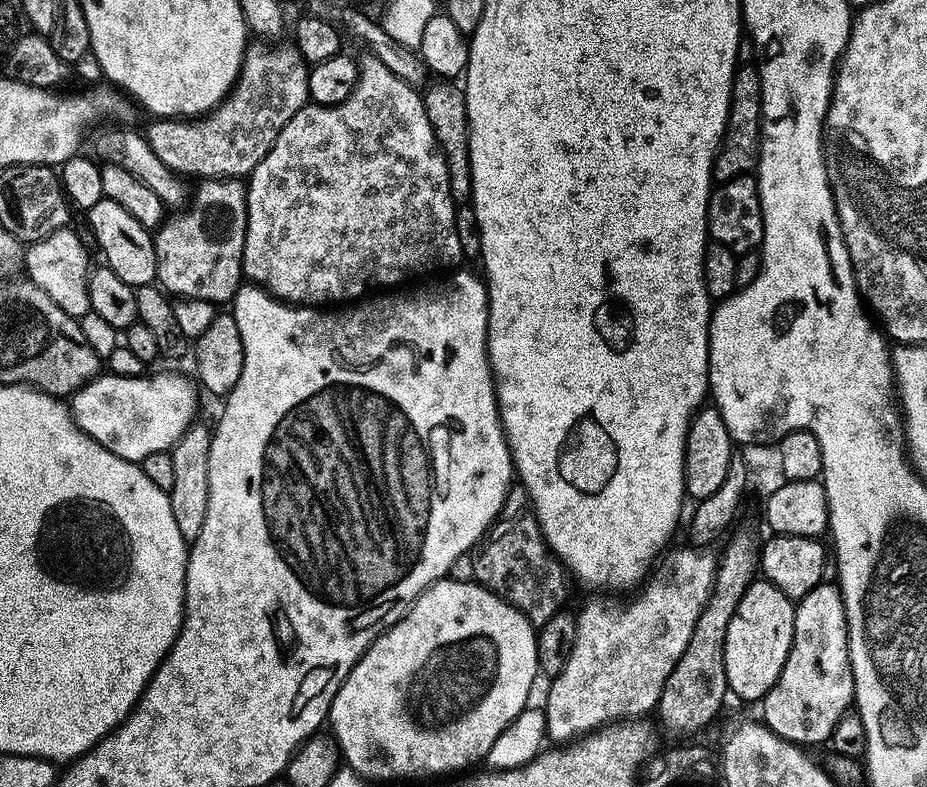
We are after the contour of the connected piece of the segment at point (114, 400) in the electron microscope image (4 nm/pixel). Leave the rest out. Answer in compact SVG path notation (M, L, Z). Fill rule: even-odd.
M101 374L70 400L76 425L92 440L109 448L123 460L143 462L150 454L171 452L192 427L196 416L198 388L184 376L122 378Z

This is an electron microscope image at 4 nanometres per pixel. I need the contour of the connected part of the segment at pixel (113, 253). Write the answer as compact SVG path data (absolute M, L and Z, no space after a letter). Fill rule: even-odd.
M102 199L86 212L86 218L96 235L96 244L104 255L103 263L110 270L114 270L114 274L118 274L122 282L135 289L147 288L157 283L156 237L146 226L142 226L142 222L138 222L138 218L134 218L134 214L130 214L130 210L122 210L118 202Z

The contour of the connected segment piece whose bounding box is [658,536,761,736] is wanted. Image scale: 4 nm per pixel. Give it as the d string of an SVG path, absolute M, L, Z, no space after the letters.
M740 536L729 546L723 560L719 563L716 574L716 589L702 618L698 618L698 626L694 630L694 638L690 638L690 646L678 662L674 674L664 687L660 699L658 717L668 732L676 736L692 736L712 724L712 719L720 712L724 699L729 699L728 679L726 678L726 634L730 630L730 622L748 592L751 584L757 583L760 567L761 549L748 536Z

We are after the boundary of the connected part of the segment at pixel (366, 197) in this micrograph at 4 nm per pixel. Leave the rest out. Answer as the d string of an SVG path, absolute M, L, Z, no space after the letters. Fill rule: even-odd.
M365 55L363 57L364 61L360 64L360 76L357 64L352 60L344 59L337 58L330 62L317 64L311 69L309 78L311 103L313 105L321 104L324 108L307 106L302 109L282 130L281 136L274 142L265 160L253 170L246 184L248 189L248 233L244 251L245 277L255 287L262 288L276 299L293 306L318 309L323 309L325 306L348 306L353 302L363 301L373 290L396 290L407 285L404 283L414 279L415 276L428 276L431 272L444 272L447 268L459 269L463 265L460 263L465 263L466 260L462 250L462 241L458 239L458 226L456 225L458 205L450 190L450 174L446 166L446 158L438 146L434 126L430 126L423 95L406 82L402 82L402 78L396 77L376 56Z

